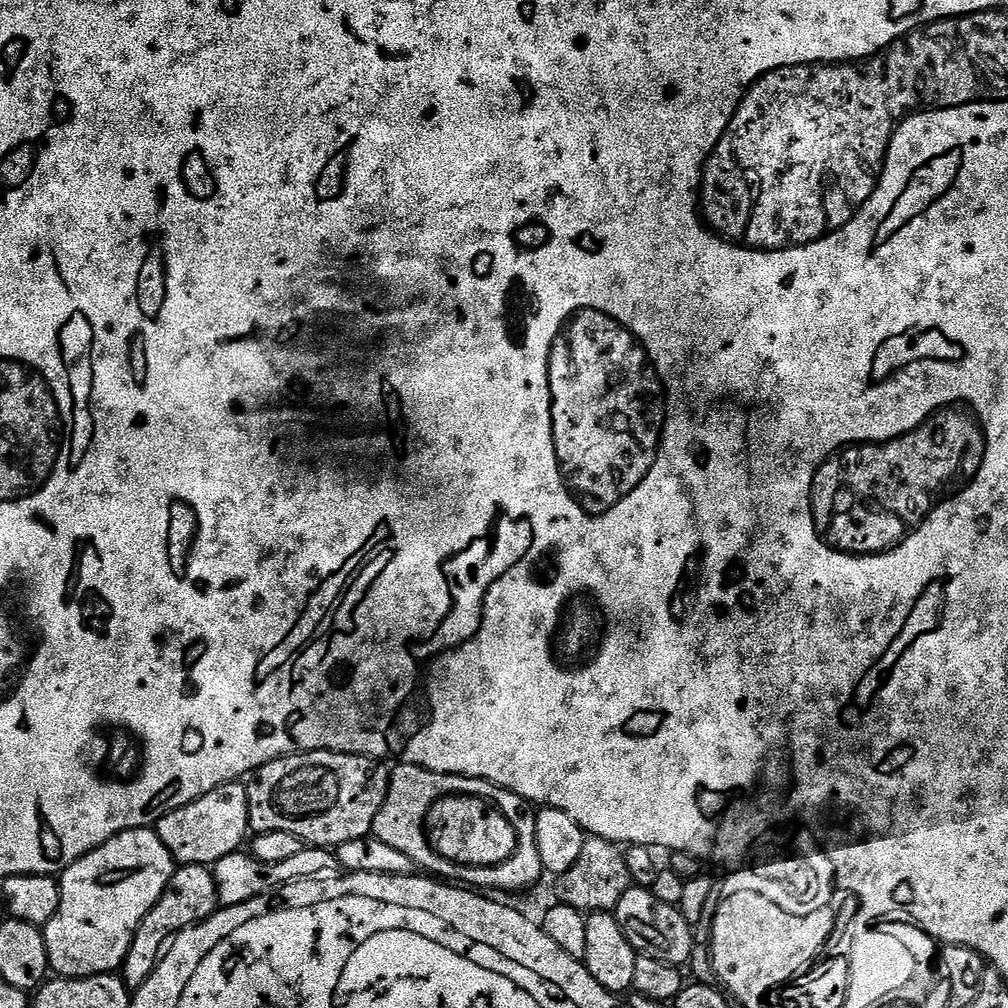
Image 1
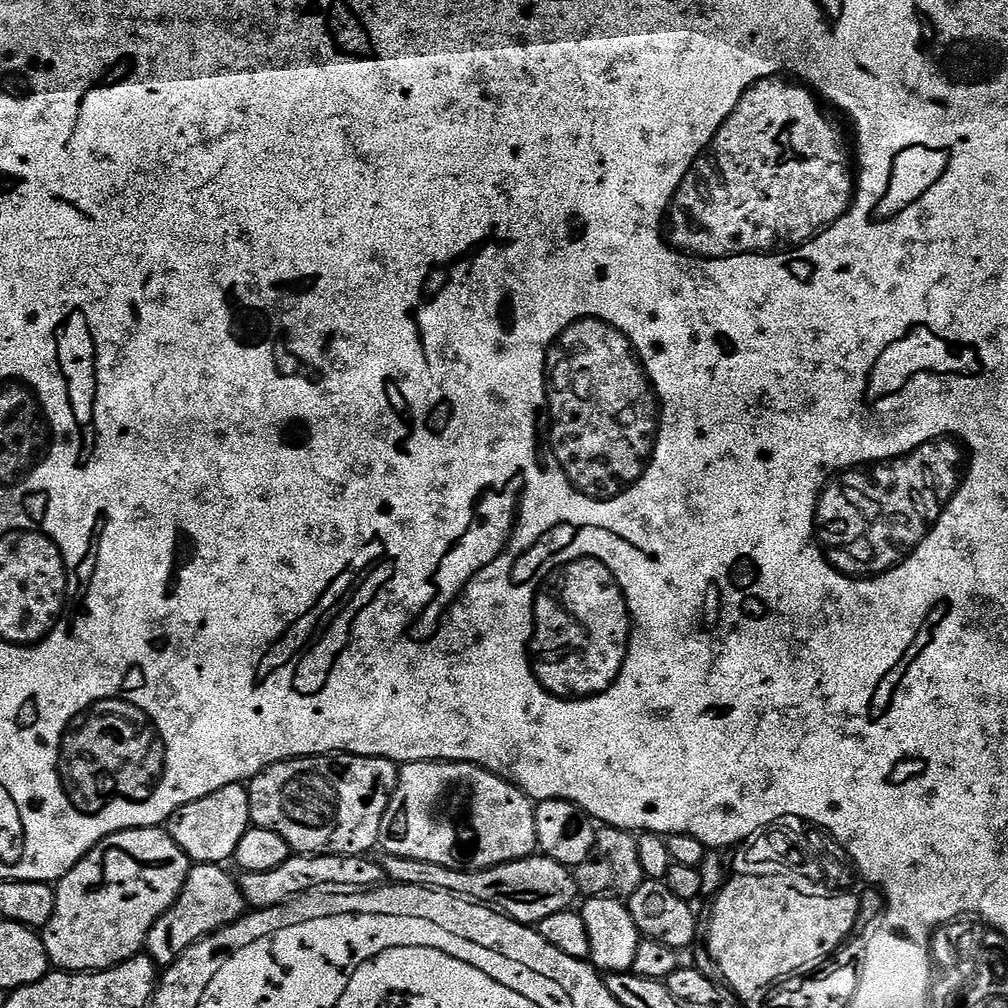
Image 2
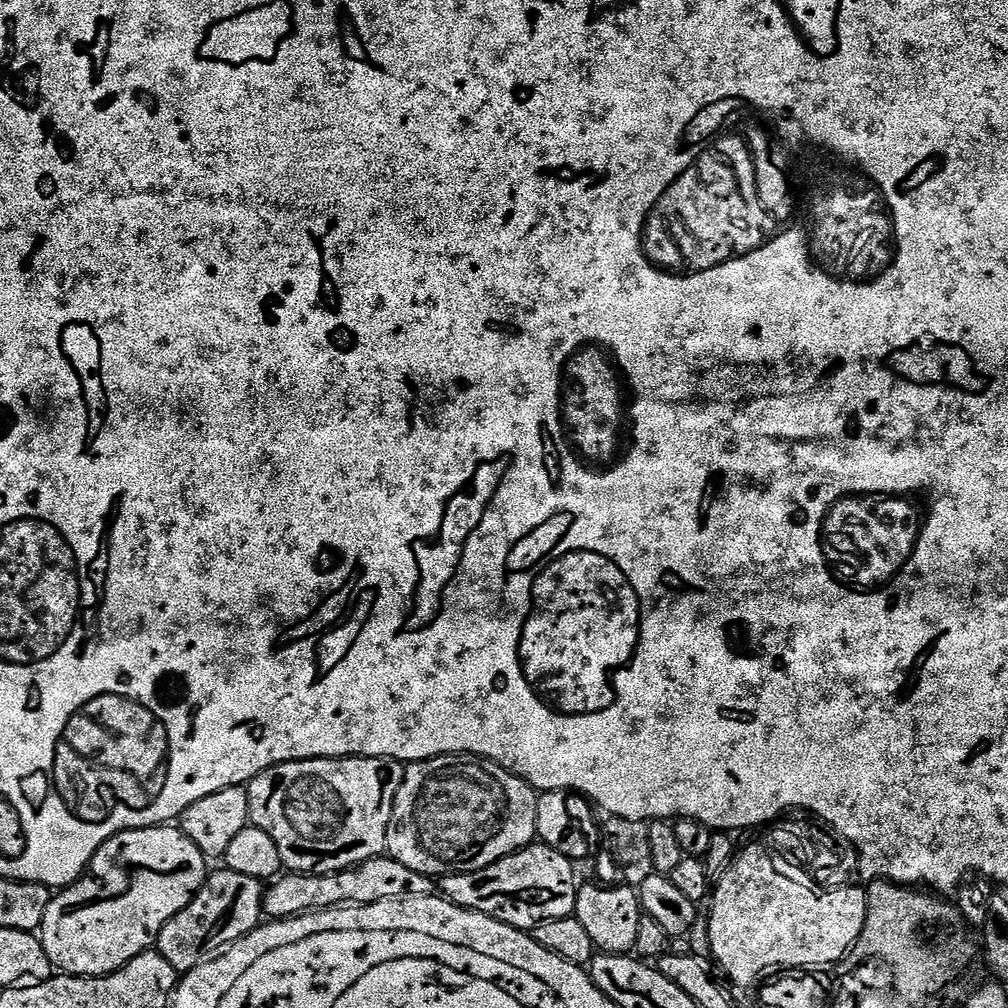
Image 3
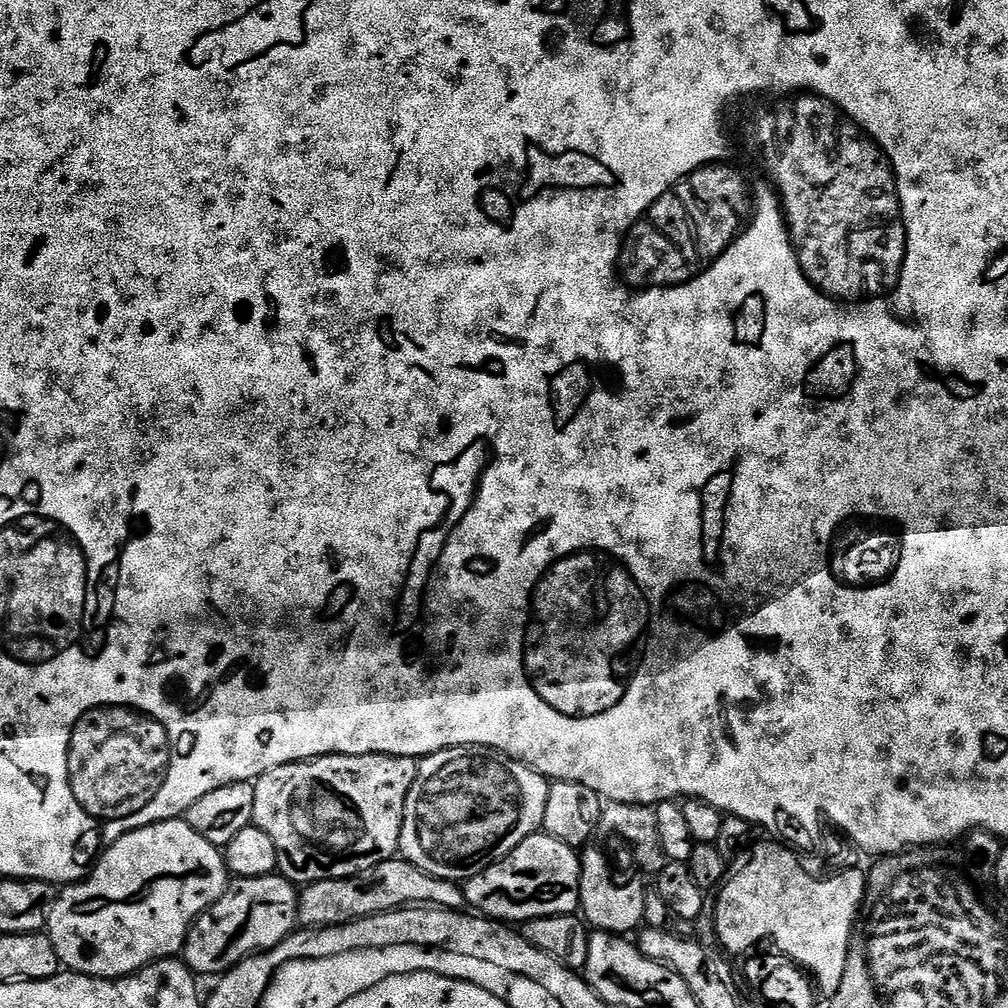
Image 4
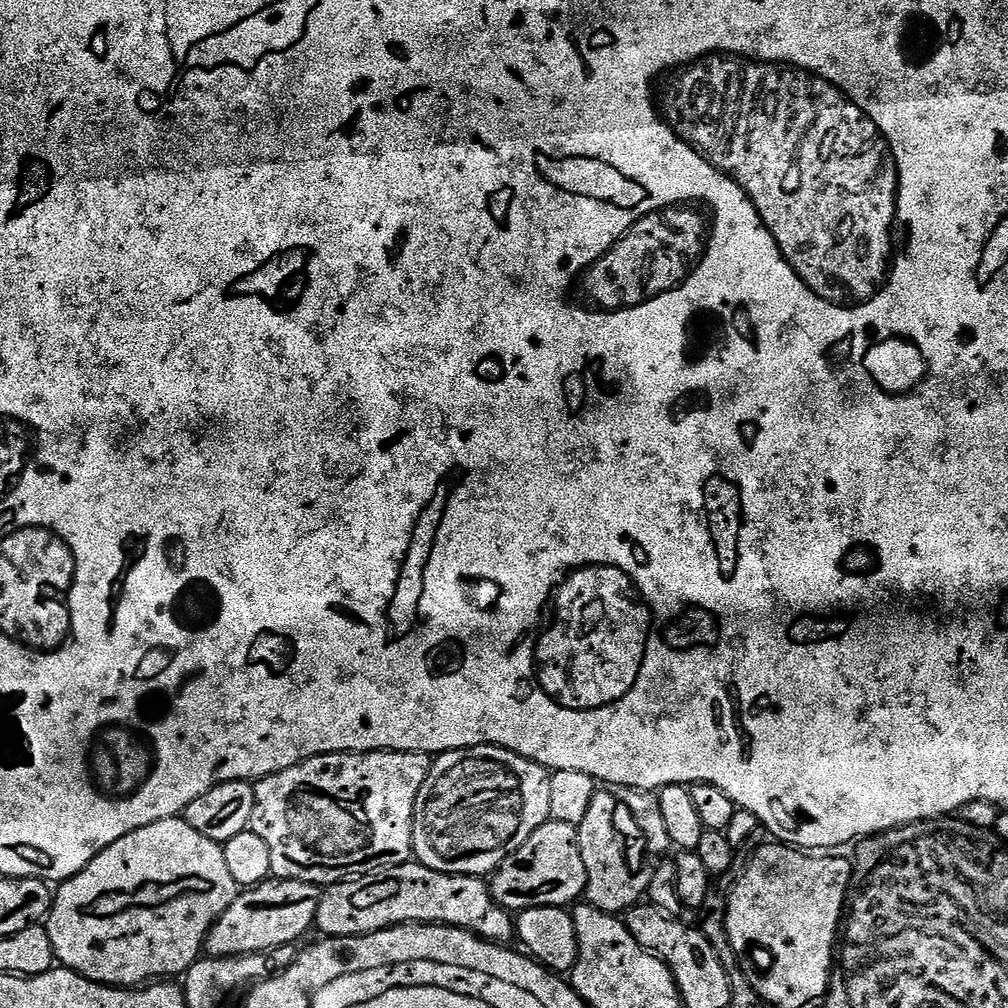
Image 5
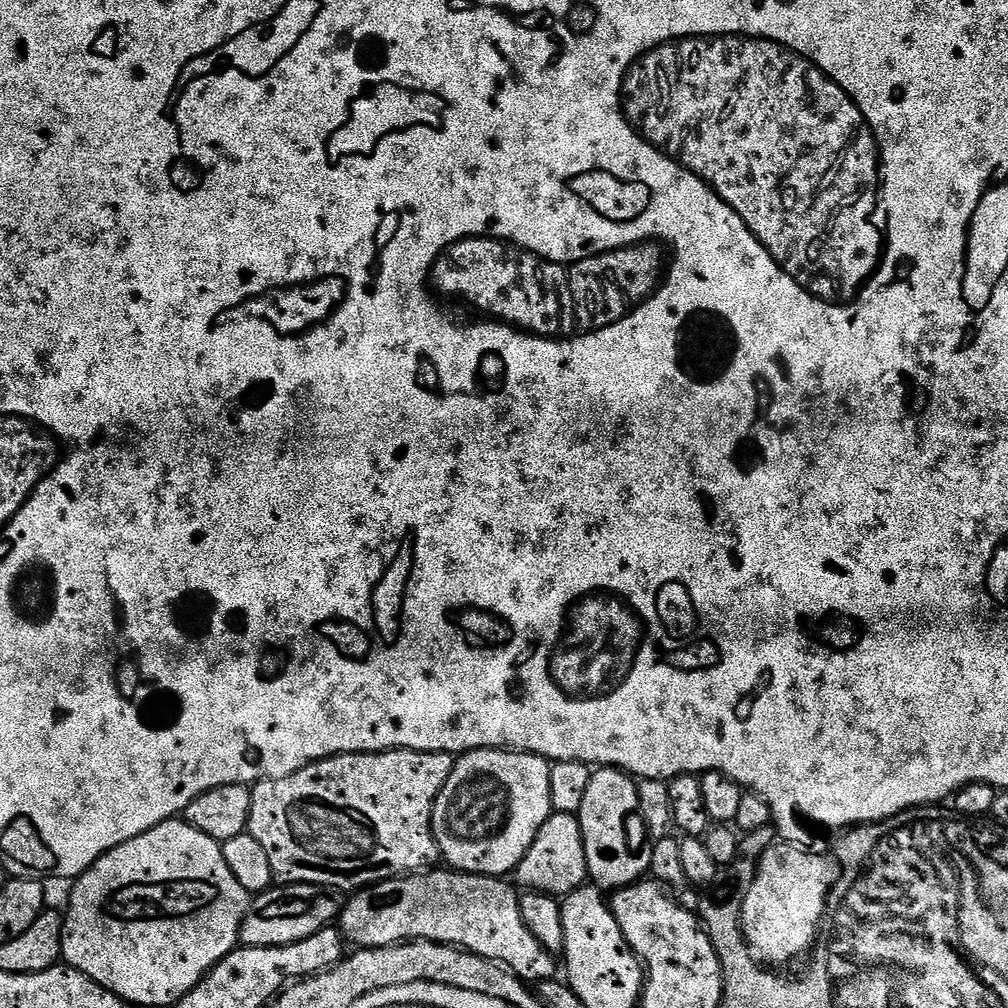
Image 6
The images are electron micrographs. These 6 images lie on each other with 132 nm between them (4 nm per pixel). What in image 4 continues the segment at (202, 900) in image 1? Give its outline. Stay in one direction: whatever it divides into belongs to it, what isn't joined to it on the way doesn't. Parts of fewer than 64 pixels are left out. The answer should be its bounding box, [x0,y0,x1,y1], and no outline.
[182,874,298,977]

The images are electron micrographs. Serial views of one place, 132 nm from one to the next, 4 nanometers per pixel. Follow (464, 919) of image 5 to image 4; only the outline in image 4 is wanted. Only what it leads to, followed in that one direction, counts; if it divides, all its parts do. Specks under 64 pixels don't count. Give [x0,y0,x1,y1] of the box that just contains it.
[298,858,465,930]

